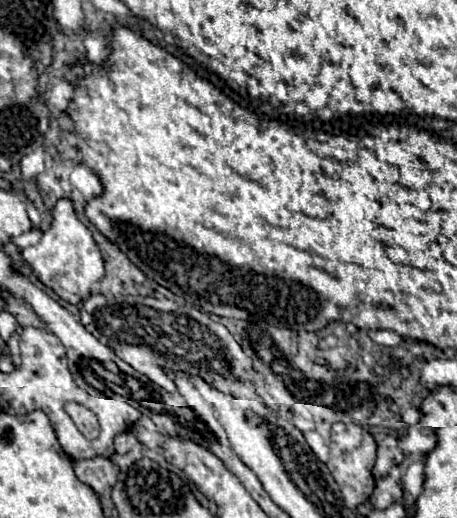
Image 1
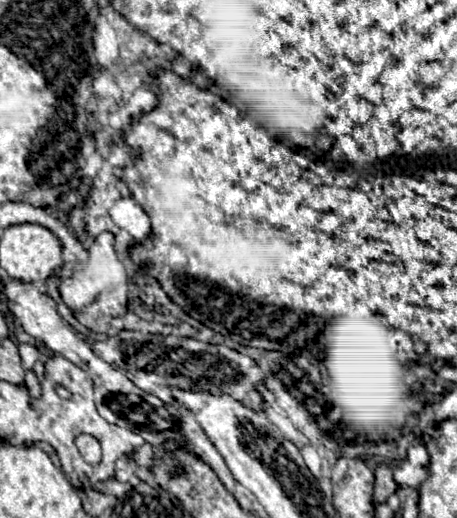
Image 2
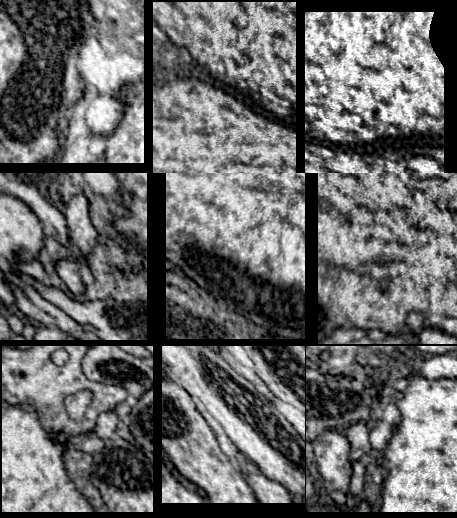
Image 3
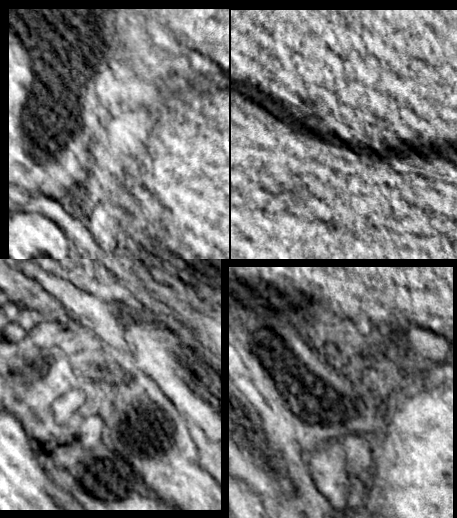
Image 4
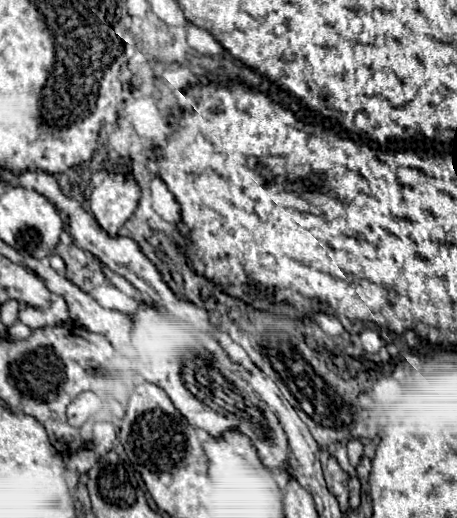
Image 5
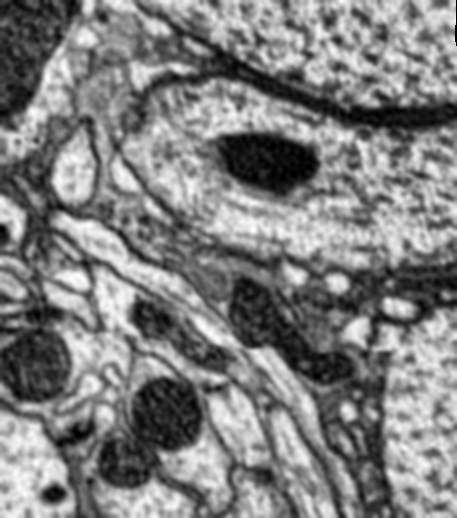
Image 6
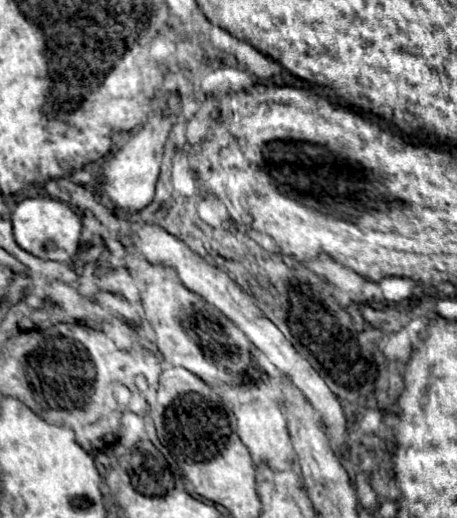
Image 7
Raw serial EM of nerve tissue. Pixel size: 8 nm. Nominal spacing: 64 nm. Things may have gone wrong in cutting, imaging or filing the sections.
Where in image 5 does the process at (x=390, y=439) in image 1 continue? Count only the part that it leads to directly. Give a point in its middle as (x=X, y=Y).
(x=356, y=452)

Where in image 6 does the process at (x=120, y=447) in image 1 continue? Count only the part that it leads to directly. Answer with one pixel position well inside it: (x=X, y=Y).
(x=104, y=419)

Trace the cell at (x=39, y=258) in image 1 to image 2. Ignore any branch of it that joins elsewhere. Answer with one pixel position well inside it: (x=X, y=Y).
(x=97, y=293)

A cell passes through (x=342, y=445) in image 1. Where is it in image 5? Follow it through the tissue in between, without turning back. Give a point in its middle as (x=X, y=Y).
(x=337, y=481)

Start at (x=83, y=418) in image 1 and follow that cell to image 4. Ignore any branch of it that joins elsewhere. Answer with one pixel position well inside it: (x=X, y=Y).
(x=71, y=401)

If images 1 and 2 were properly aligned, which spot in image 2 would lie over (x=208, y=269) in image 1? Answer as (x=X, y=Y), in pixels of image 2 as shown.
(x=240, y=306)

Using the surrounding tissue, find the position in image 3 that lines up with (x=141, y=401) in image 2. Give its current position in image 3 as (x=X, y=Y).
(x=128, y=362)

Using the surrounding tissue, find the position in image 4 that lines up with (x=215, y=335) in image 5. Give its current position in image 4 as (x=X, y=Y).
(x=199, y=318)

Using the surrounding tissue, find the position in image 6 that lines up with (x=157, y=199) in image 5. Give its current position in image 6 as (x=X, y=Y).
(x=114, y=177)

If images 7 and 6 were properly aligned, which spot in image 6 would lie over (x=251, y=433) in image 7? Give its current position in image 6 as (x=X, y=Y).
(x=221, y=418)

